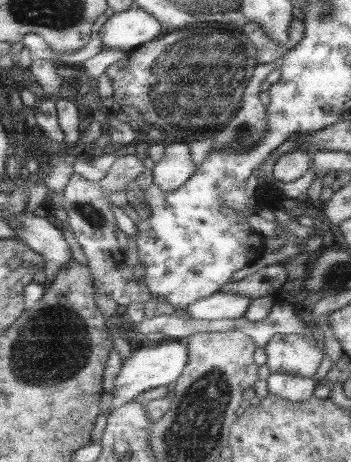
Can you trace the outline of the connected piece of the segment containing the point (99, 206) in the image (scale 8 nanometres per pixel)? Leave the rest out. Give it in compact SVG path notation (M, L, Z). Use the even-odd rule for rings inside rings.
M120 154L113 161L105 175L98 180L87 180L73 172L61 193L49 192L45 205L51 210L59 206L65 210L66 221L72 231L75 241L79 244L92 285L96 295L105 295L113 299L117 306L127 306L129 303L141 302L149 297L149 291L145 289L141 279L133 279L131 268L125 264L124 254L117 246L115 236L115 218L111 212L111 202L107 195L123 191L127 185L134 181L139 173L143 172L143 164L133 154Z

